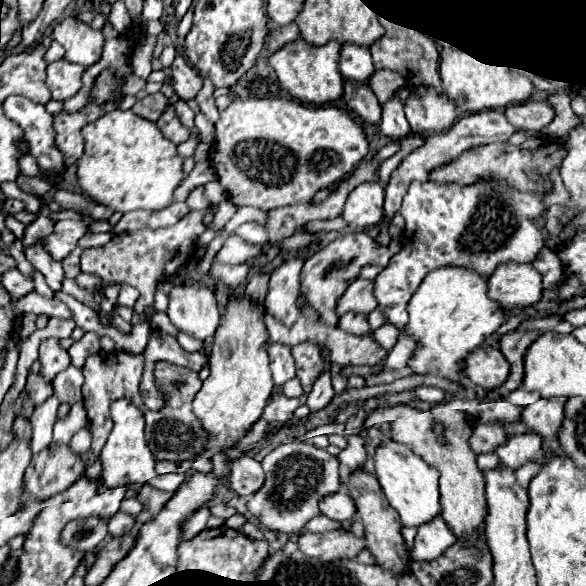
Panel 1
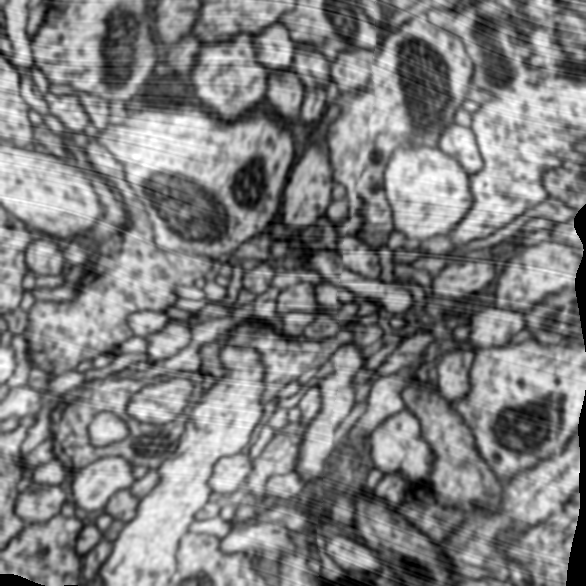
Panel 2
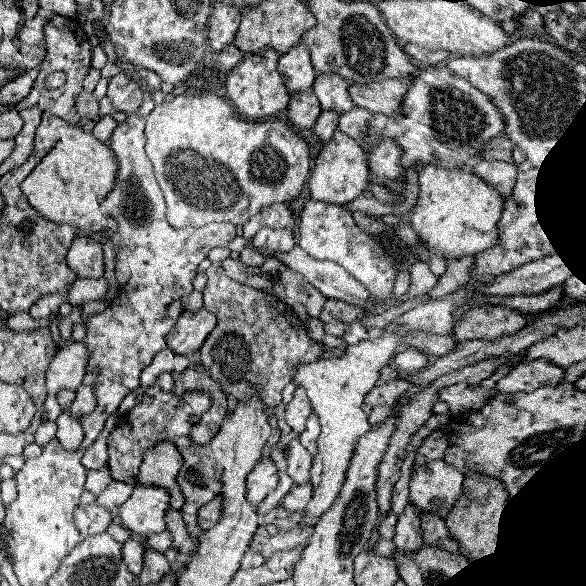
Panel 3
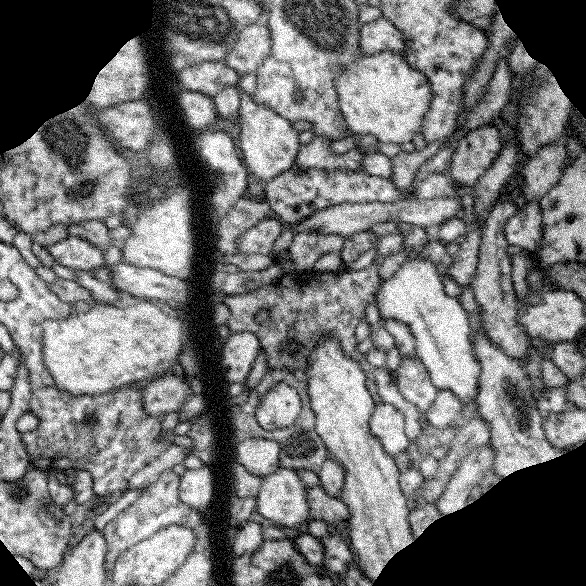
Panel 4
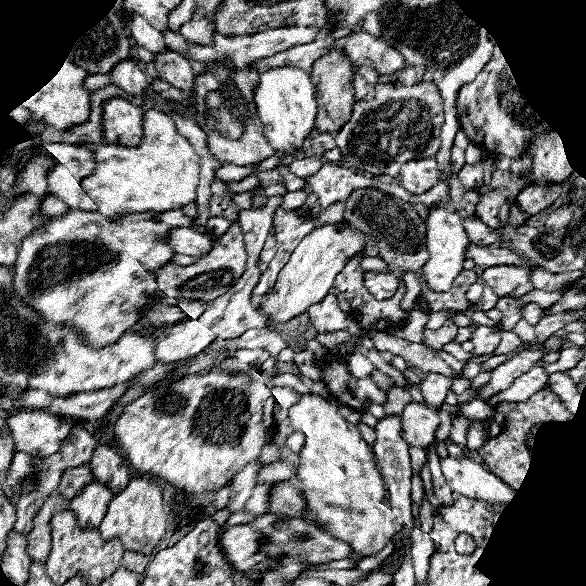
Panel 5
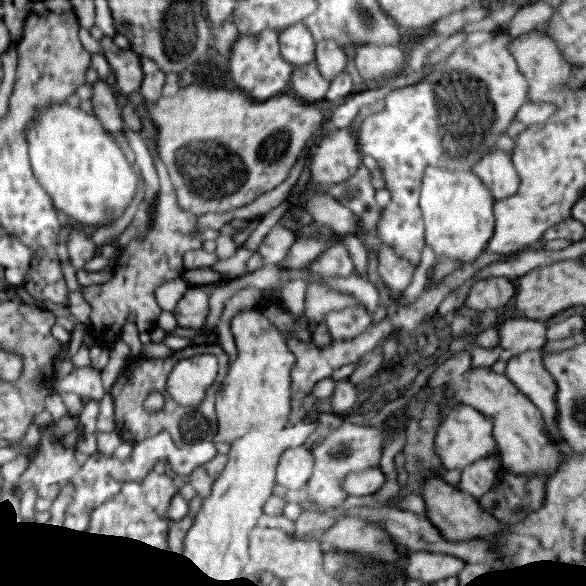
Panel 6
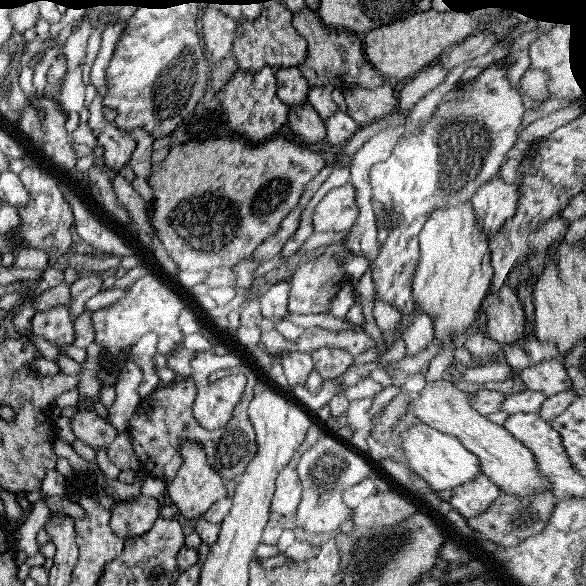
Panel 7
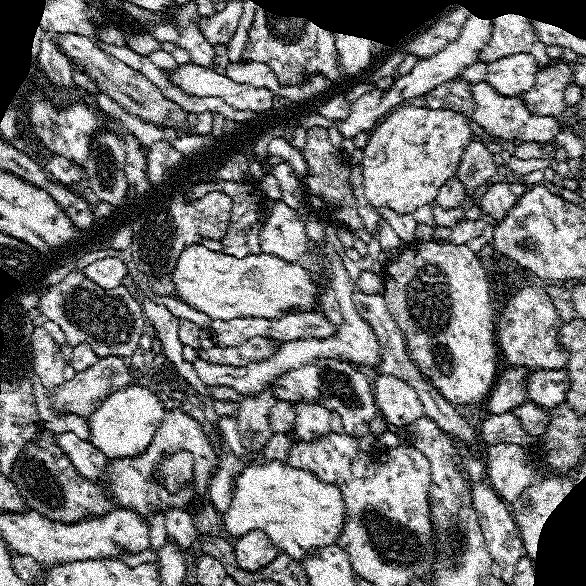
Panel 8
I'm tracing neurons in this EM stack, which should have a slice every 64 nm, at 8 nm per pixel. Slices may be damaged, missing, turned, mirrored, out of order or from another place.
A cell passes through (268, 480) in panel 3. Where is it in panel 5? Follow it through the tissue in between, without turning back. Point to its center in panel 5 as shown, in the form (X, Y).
(415, 176)

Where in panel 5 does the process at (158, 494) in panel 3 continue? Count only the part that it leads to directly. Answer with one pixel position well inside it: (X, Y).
(447, 237)

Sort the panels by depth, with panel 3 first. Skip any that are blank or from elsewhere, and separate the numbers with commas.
3, 4, 2, 6, 7, 1, 8, 5

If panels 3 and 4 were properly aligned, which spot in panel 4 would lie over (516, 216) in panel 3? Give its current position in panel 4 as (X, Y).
(419, 51)

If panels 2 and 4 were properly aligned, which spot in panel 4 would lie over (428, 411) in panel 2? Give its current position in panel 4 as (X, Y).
(536, 276)

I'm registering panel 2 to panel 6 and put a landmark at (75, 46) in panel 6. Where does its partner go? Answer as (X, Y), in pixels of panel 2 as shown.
(20, 105)

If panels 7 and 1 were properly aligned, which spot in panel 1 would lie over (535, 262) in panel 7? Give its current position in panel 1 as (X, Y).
(531, 345)

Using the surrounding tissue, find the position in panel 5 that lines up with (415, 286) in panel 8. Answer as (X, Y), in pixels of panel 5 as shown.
(245, 409)

